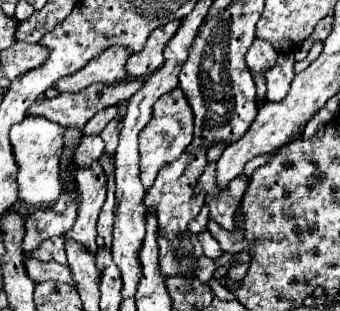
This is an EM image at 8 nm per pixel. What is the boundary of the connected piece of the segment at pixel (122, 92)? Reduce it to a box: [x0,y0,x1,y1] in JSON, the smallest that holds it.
[29,80,141,128]

